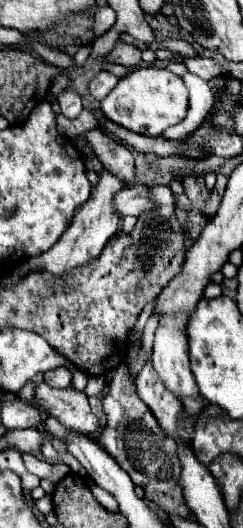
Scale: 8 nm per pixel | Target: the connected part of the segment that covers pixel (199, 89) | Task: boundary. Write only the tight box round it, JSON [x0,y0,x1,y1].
[162,74,214,140]

